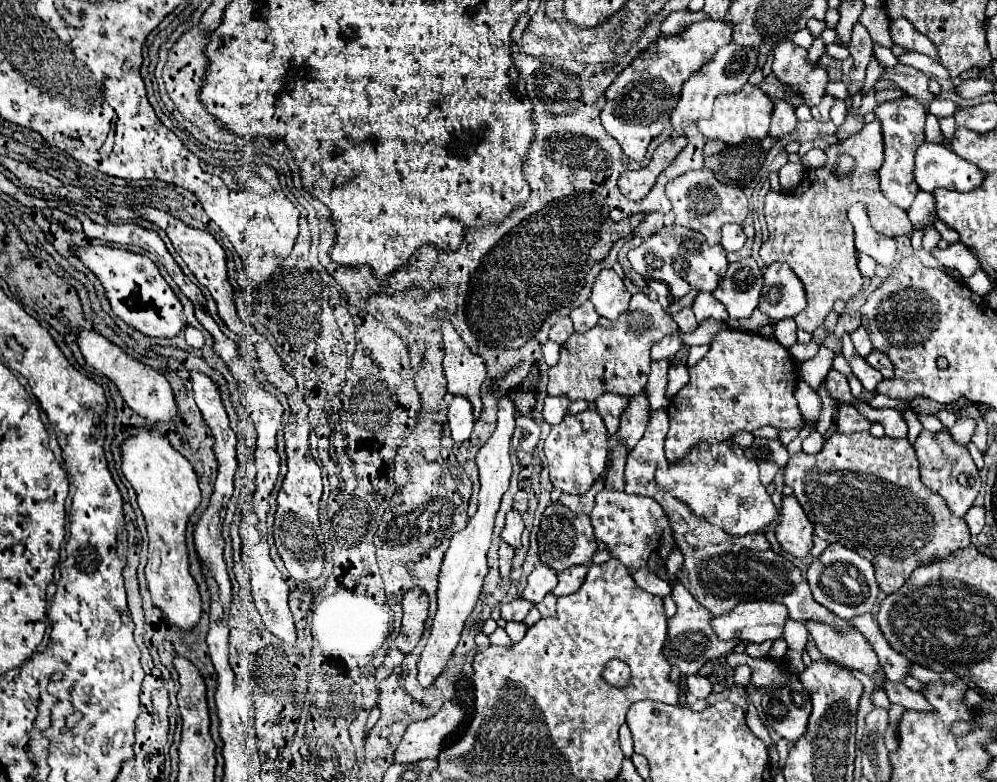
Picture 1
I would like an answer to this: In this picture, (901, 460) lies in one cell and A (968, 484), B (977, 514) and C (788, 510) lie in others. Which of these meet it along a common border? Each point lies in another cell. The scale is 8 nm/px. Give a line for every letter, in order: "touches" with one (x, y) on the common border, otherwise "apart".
A: touches (931, 489)
B: touches (967, 526)
C: touches (804, 511)

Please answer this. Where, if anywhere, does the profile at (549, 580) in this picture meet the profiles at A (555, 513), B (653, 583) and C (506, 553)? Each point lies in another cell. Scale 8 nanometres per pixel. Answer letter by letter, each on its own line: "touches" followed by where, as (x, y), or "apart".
A: touches (550, 568)
B: apart
C: apart

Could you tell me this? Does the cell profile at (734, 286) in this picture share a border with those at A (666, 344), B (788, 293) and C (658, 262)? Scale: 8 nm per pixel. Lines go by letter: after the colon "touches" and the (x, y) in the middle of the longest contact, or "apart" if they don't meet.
A: apart
B: touches (762, 286)
C: touches (720, 278)

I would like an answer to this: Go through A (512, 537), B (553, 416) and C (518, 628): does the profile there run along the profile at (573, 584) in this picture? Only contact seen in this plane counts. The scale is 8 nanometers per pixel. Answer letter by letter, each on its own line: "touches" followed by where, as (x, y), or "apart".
A: apart
B: apart
C: apart

